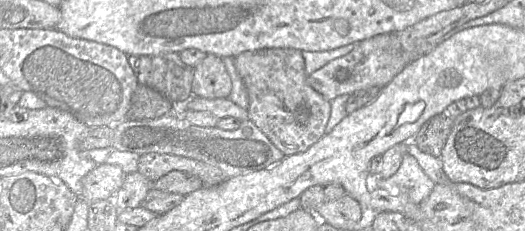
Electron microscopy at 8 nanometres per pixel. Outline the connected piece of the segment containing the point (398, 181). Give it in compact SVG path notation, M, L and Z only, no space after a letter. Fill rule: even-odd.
M406 154L395 174L389 178L377 178L374 188L387 190L391 195L405 193L410 201L420 204L435 187L435 182L422 170L415 157Z

